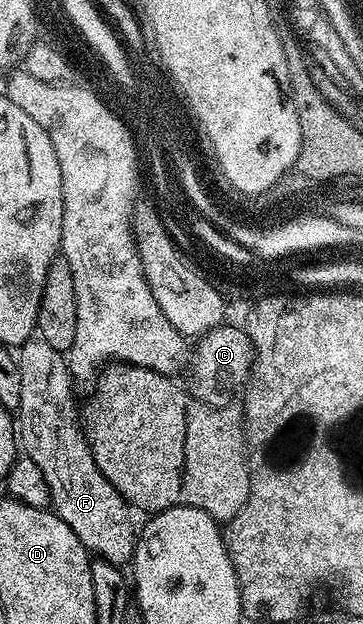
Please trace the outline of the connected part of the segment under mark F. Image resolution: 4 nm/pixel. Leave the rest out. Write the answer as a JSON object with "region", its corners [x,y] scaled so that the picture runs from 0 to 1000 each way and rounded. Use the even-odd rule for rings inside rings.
{"region":[[[91,540],[52,558],[50,580],[61,598],[50,710],[63,728],[88,736],[94,745],[105,745],[105,752],[116,752],[116,764],[127,764],[127,777],[138,777],[140,817],[154,821],[163,832],[182,835],[193,848],[204,848],[204,861],[215,861],[215,867],[226,867],[226,873],[256,891],[322,905],[361,904],[364,888],[375,885],[380,845],[377,840],[364,840],[361,822],[366,821],[358,817],[358,808],[333,796],[325,784],[314,784],[314,777],[303,777],[303,771],[292,771],[292,764],[259,739],[253,718],[242,713],[223,673],[215,670],[209,639],[198,635],[204,609],[187,595],[185,574],[160,559],[138,559],[138,553],[127,553],[118,543]]]}

